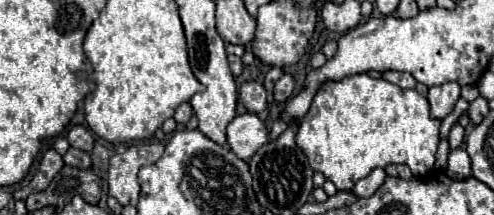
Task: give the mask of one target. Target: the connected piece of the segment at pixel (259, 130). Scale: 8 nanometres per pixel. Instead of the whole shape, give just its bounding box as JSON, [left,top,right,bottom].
[226,112,268,160]

